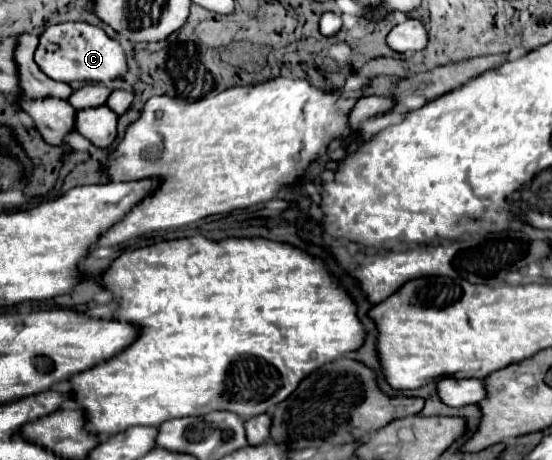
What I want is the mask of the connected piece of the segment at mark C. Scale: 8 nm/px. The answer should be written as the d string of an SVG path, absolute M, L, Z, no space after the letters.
M65 22L49 26L39 38L35 62L45 74L49 74L49 78L63 80L67 84L73 80L109 82L113 78L123 76L127 70L125 52L119 42L111 40L101 28L85 22Z

